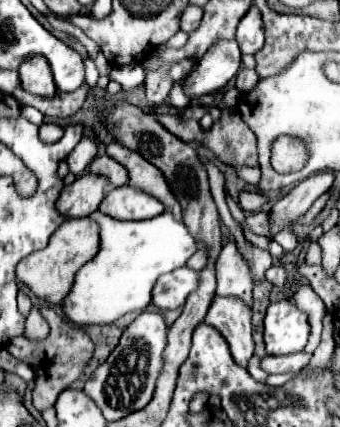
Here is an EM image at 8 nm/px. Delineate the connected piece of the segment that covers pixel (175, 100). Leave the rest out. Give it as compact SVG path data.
M175 82L175 84L173 84L173 88L171 88L169 102L171 102L171 106L175 106L175 108L185 108L185 106L189 104L189 100L183 96L183 92L181 92L181 86L179 86L177 82Z

